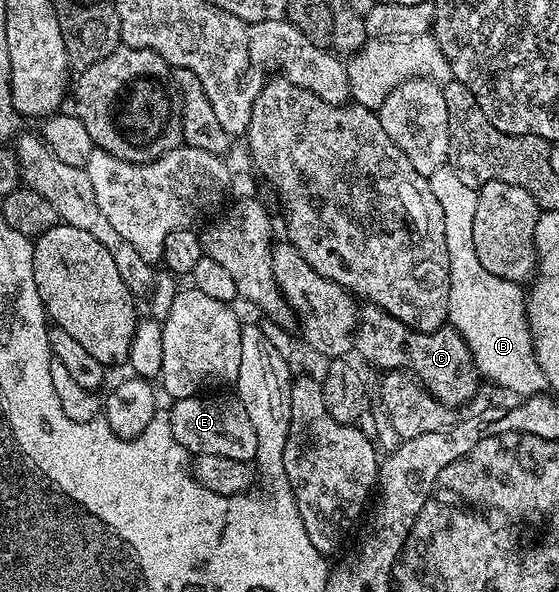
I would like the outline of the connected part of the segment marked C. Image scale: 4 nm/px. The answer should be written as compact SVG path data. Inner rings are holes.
M365 304L359 310L354 349L357 354L360 352L362 360L377 365L380 371L403 371L415 377L436 401L449 407L466 404L482 384L470 347L456 329L445 327L423 333L406 327L406 323L394 319L394 315L376 305Z

